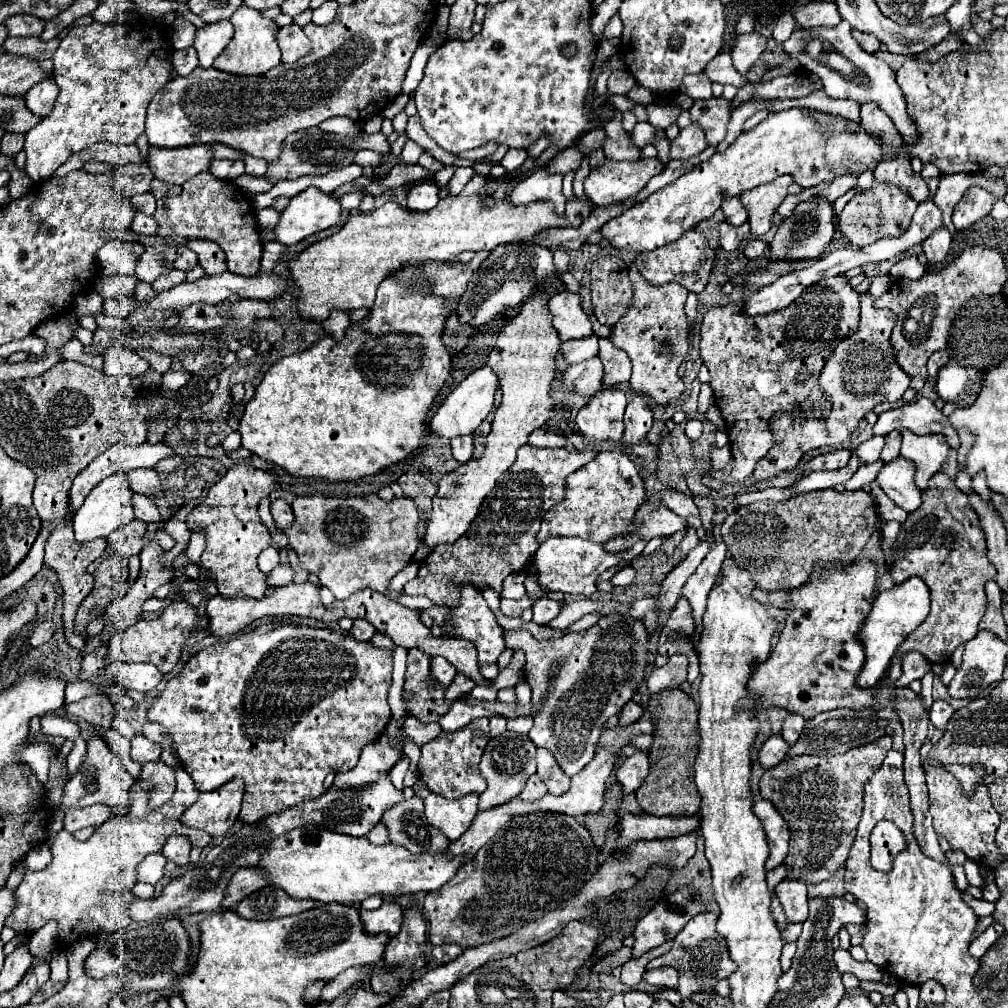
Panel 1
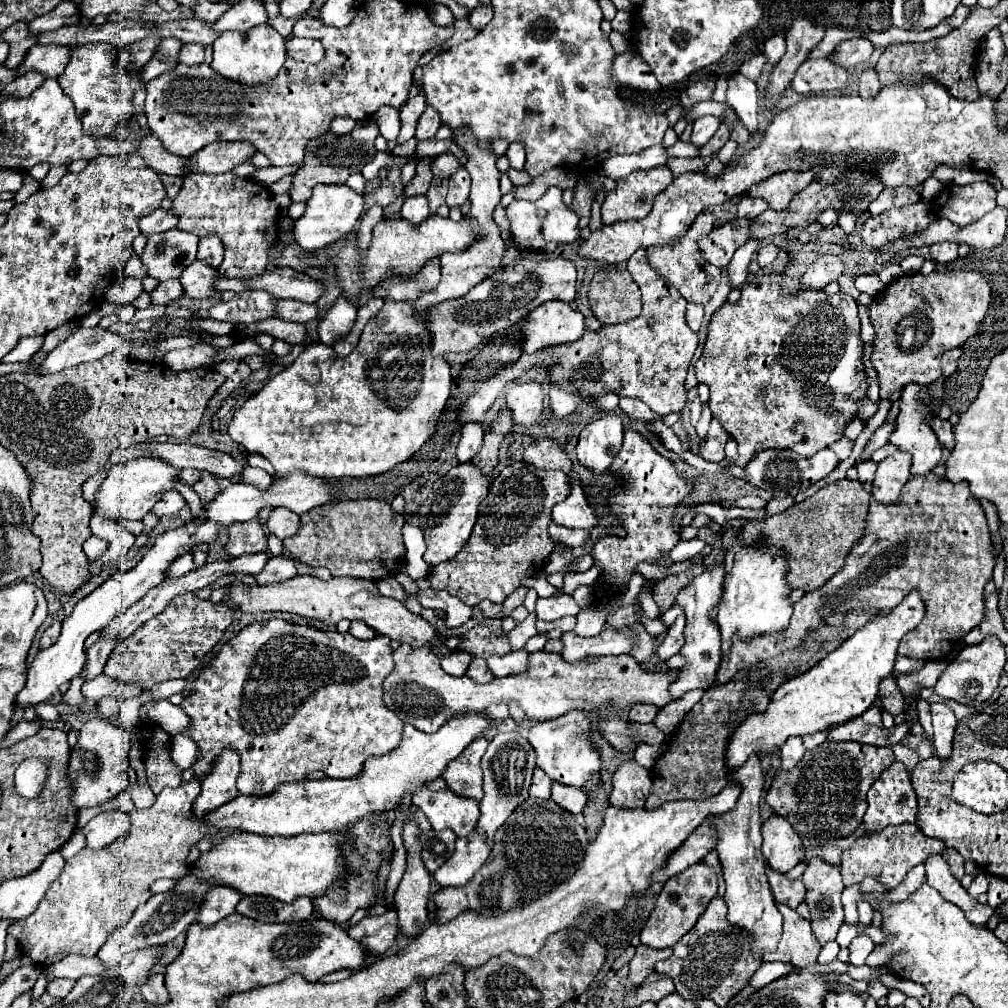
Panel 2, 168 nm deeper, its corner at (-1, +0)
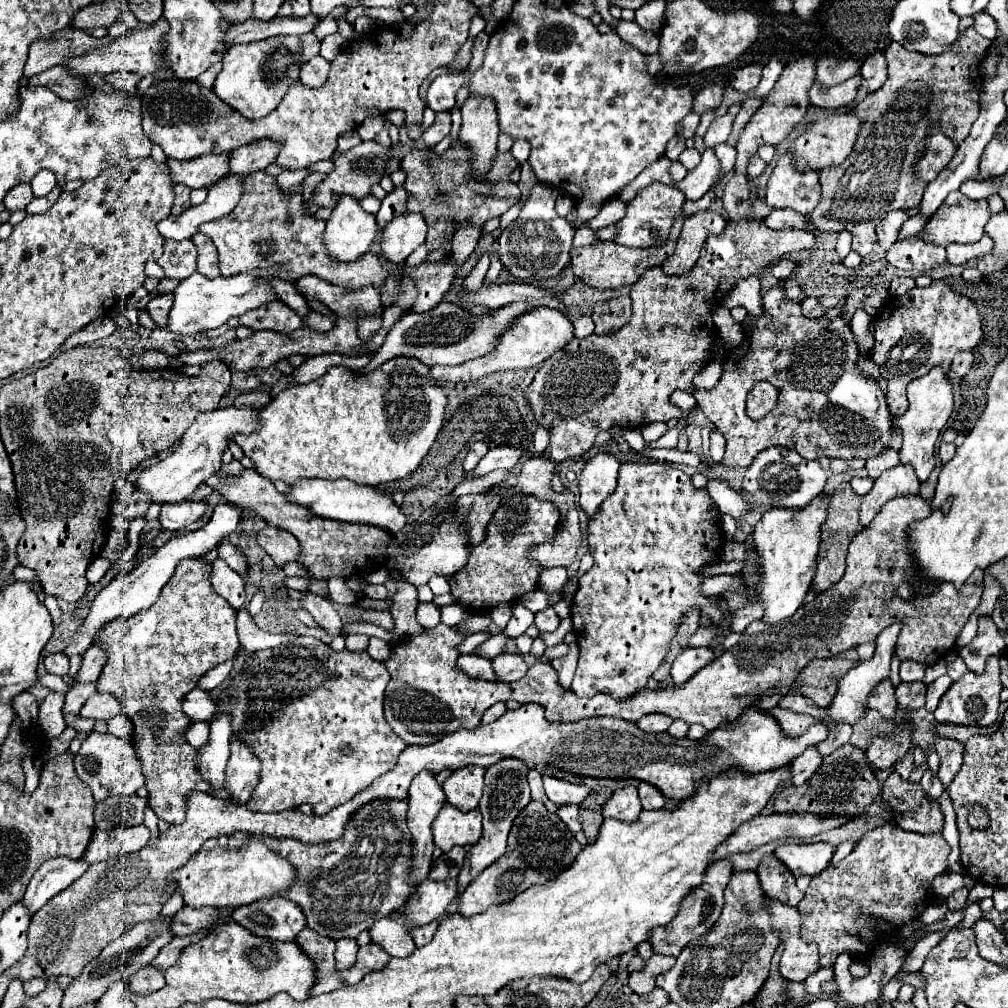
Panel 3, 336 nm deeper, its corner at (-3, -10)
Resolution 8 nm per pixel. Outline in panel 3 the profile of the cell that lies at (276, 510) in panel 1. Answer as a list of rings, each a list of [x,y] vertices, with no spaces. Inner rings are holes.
[[[265,526],[259,534],[257,534],[257,542],[259,546],[273,558],[273,562],[277,566],[285,566],[293,560],[299,558],[301,554],[301,546],[299,540],[295,536],[291,536],[289,532],[283,532],[279,528],[271,528]]]

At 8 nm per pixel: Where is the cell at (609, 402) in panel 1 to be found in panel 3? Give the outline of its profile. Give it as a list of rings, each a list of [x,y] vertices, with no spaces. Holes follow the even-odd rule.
[[[595,454],[579,476],[579,504],[587,518],[595,518],[601,504],[617,486],[619,462],[611,454]]]

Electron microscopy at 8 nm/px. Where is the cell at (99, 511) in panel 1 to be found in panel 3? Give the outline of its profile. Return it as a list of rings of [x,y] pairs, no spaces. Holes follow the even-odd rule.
[[[229,406],[229,408],[219,408],[219,410],[199,414],[195,422],[189,426],[189,430],[185,432],[185,436],[181,438],[177,450],[169,454],[165,460],[141,472],[137,480],[137,490],[147,492],[153,498],[153,502],[161,502],[161,504],[175,504],[179,500],[187,500],[199,484],[203,484],[209,476],[219,472],[221,456],[229,448],[233,436],[235,434],[249,436],[257,432],[259,422],[261,422],[259,410],[251,406],[241,406],[241,408]]]

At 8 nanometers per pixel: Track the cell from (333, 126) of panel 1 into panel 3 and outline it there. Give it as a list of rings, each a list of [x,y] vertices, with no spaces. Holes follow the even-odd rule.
[[[347,132],[347,134],[339,136],[339,146],[337,146],[337,152],[339,152],[339,154],[343,154],[343,152],[347,152],[347,150],[355,148],[359,142],[361,142],[361,138],[359,138],[359,134],[357,134],[357,132]]]

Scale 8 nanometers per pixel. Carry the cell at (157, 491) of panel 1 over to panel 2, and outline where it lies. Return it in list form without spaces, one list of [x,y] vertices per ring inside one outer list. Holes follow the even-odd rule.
[[[167,490],[161,494],[157,506],[153,506],[153,514],[157,516],[173,516],[185,506],[183,496],[177,490]]]

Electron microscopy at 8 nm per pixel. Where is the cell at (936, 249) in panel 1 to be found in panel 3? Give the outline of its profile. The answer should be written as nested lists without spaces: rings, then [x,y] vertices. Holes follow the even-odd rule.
[[[985,234],[975,244],[949,244],[947,246],[947,260],[949,260],[949,264],[961,266],[961,264],[967,264],[969,260],[975,260],[975,258],[989,254],[991,248],[993,248],[993,240]]]

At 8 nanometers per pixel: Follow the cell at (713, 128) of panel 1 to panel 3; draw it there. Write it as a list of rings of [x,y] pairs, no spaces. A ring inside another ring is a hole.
[[[753,156],[753,158],[751,158],[751,164],[749,164],[749,168],[747,168],[749,178],[751,178],[751,180],[757,180],[757,178],[763,174],[763,170],[765,170],[765,162],[763,162],[759,156]]]

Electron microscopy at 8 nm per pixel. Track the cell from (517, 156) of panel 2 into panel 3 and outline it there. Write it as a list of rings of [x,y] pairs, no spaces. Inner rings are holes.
[[[515,140],[515,144],[513,144],[513,148],[511,148],[511,154],[515,156],[515,160],[519,162],[519,164],[523,164],[523,162],[527,162],[527,158],[529,158],[529,142],[527,140]]]

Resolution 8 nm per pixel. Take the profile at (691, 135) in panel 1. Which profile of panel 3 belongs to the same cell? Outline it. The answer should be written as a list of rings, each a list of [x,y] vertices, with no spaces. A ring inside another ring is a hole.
[[[725,114],[725,116],[719,116],[711,122],[707,134],[705,134],[705,146],[715,146],[715,144],[721,144],[721,142],[727,142],[729,134],[731,134],[731,128],[733,128],[733,116]]]

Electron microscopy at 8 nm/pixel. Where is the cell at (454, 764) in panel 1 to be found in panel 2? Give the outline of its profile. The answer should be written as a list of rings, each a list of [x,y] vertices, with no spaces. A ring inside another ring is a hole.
[[[477,738],[473,740],[453,762],[447,764],[441,778],[445,780],[447,788],[463,798],[481,800],[483,796],[483,774],[481,774],[481,756],[487,750],[487,740]]]

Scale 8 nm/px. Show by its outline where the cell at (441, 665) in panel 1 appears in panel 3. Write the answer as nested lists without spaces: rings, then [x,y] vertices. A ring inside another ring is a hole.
[[[467,654],[459,658],[459,668],[463,668],[463,672],[467,672],[469,676],[475,676],[479,680],[487,680],[487,682],[497,682],[493,664],[489,658],[483,656],[475,656],[475,654]]]

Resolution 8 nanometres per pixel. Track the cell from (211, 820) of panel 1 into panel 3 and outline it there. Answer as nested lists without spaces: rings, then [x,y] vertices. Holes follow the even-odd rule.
[[[233,734],[231,756],[225,772],[225,790],[231,792],[233,802],[245,804],[251,798],[253,788],[257,786],[259,780],[259,772],[261,772],[259,758],[251,752],[251,748],[243,740],[239,740]]]

